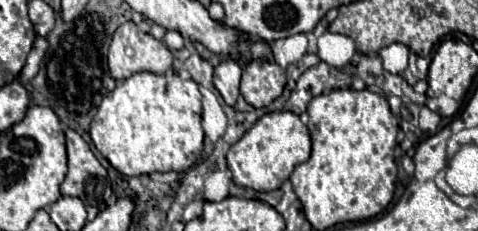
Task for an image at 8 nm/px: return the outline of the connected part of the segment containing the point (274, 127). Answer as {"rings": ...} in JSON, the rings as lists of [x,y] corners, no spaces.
{"rings":[[[280,110],[264,114],[230,150],[228,168],[238,186],[254,188],[258,192],[272,192],[288,180],[292,170],[310,158],[310,132],[298,114]]]}

